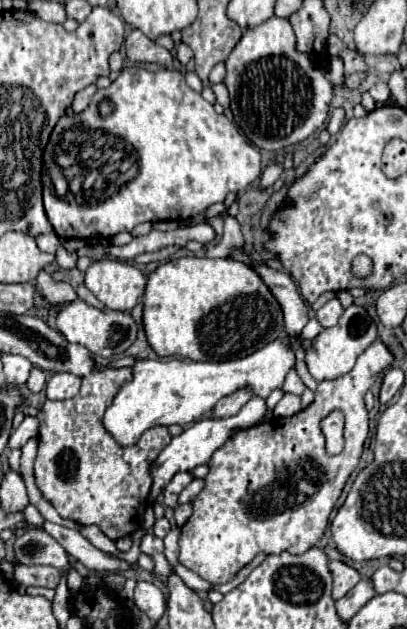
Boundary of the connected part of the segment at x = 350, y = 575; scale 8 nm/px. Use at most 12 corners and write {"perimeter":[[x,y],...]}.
{"perimeter":[[330,562],[332,598],[342,598],[360,574],[344,562]]}

